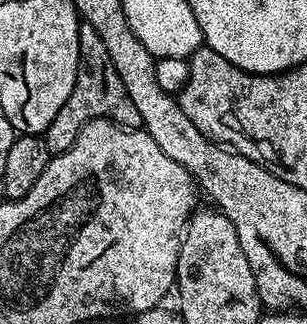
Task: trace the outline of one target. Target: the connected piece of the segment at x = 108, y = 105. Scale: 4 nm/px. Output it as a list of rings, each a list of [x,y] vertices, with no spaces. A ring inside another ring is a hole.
[[[85,22],[78,25],[80,38],[80,54],[78,55],[78,69],[76,82],[72,86],[72,94],[68,94],[68,102],[60,106],[60,114],[52,118],[52,126],[44,134],[44,139],[51,154],[66,152],[74,145],[78,132],[89,120],[110,120],[113,124],[120,124],[124,128],[135,130],[142,128],[142,119],[137,112],[132,98],[128,98],[128,90],[124,90],[124,82],[120,82],[120,74],[116,74],[116,66],[112,66],[112,58],[105,48],[100,34],[90,24]]]

